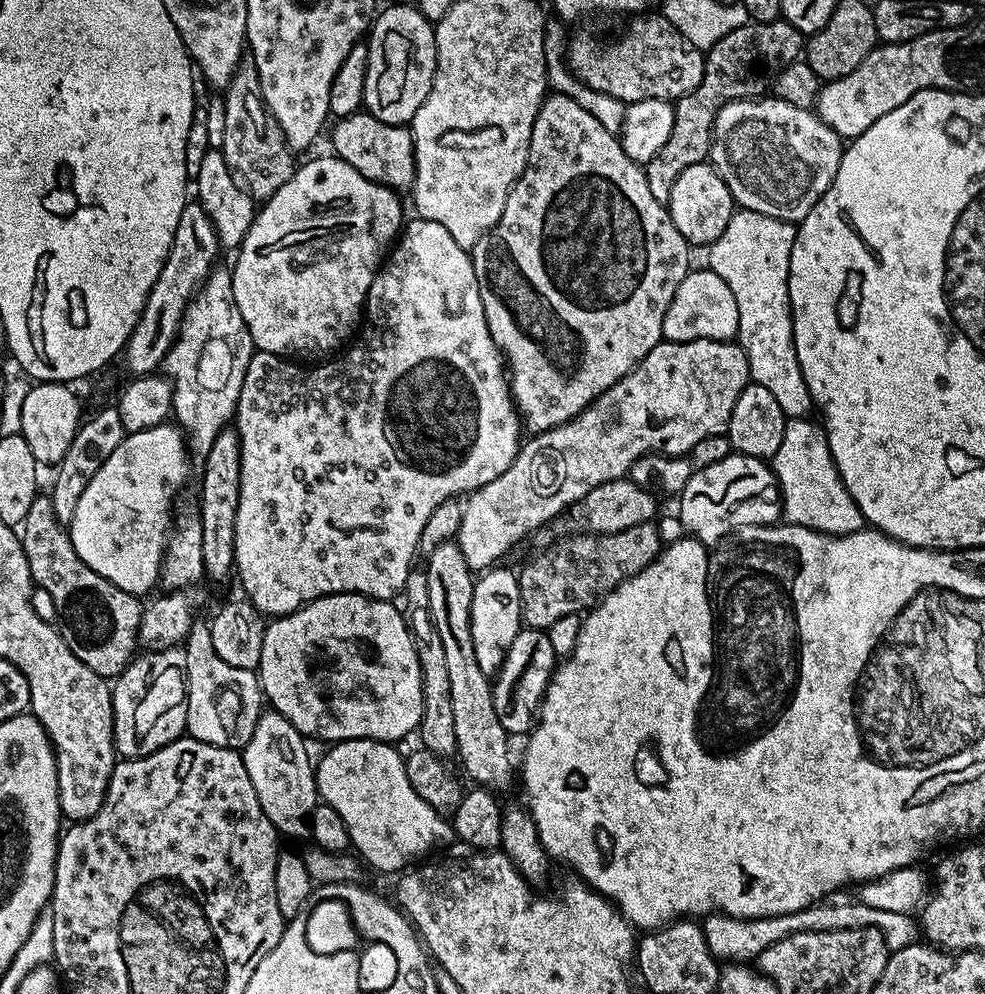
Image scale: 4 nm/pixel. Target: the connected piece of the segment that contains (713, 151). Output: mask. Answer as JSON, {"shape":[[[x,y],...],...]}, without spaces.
{"shape":[[[775,98],[732,100],[722,110],[712,127],[712,145],[708,151],[712,169],[726,182],[733,201],[740,208],[766,214],[770,218],[799,222],[826,194],[834,174],[838,174],[838,162],[842,158],[845,141],[822,122],[812,108],[790,106],[790,102]]]}

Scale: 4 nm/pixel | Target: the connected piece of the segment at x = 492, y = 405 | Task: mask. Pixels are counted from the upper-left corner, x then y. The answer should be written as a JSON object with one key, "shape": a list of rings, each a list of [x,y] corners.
{"shape":[[[419,218],[410,220],[403,225],[398,239],[391,245],[376,273],[368,291],[362,327],[347,351],[327,362],[317,363],[320,364],[317,368],[308,369],[300,365],[303,363],[275,356],[273,352],[256,350],[250,358],[250,366],[246,366],[246,378],[242,382],[242,394],[234,417],[242,462],[238,518],[235,519],[234,528],[234,572],[238,580],[240,576],[243,595],[265,617],[285,616],[318,598],[339,592],[357,592],[375,600],[395,601],[396,595],[399,592],[401,595],[410,583],[408,575],[412,572],[412,559],[420,552],[422,530],[426,522],[430,522],[430,514],[438,511],[447,500],[471,494],[475,488],[486,486],[486,482],[494,482],[498,474],[512,465],[516,453],[520,451],[522,421],[508,386],[500,347],[490,334],[490,326],[486,326],[482,294],[478,294],[478,278],[474,274],[469,249],[458,246],[454,237],[438,222]]]}

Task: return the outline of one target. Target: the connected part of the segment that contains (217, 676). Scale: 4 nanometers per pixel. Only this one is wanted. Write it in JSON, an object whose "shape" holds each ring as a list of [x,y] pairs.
{"shape":[[[193,619],[188,636],[182,645],[186,654],[184,681],[188,687],[186,698],[186,732],[191,739],[210,746],[242,750],[258,726],[258,718],[265,711],[266,701],[260,688],[260,677],[253,670],[229,666],[218,658],[214,638],[210,638],[211,623],[207,619]]]}

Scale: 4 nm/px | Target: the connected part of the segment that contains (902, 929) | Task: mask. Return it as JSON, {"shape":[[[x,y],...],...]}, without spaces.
{"shape":[[[832,902],[813,904],[811,908],[798,910],[794,914],[782,914],[757,920],[743,920],[723,914],[705,916],[702,920],[702,927],[708,953],[720,962],[752,962],[760,957],[762,950],[766,950],[766,946],[774,946],[774,942],[782,942],[782,938],[786,938],[790,934],[829,932],[846,928],[877,928],[884,936],[889,953],[902,950],[917,939],[918,928],[909,913],[874,910],[859,902],[853,902],[853,904],[828,903]]]}

